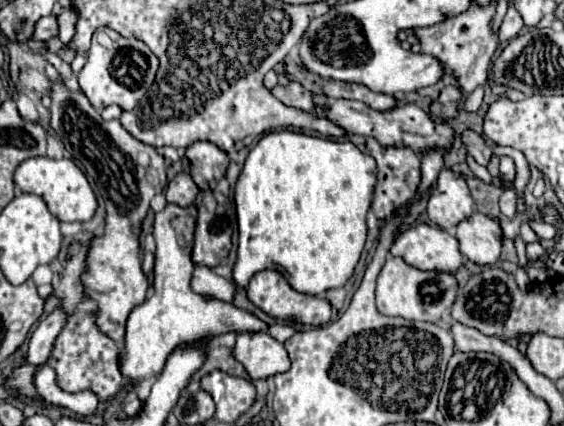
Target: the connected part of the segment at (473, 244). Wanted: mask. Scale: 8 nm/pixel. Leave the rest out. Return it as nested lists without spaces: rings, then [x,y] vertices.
[[[473,213],[457,225],[457,241],[461,253],[475,265],[493,265],[501,253],[503,231],[499,223],[483,213]]]

